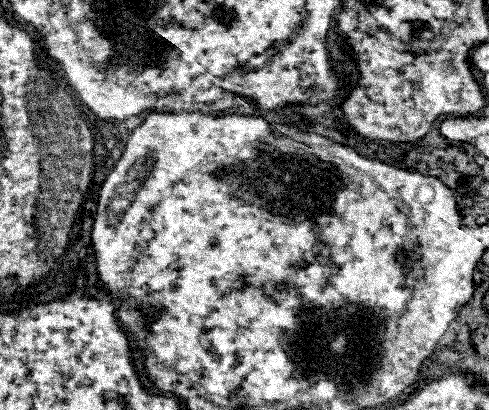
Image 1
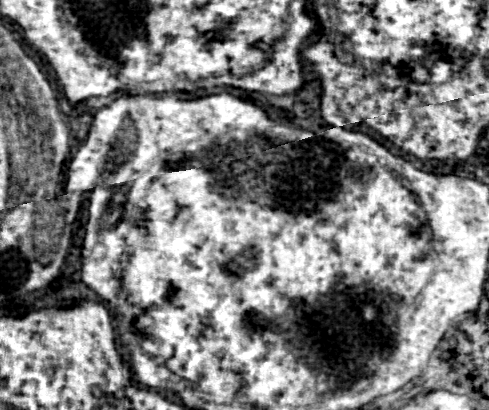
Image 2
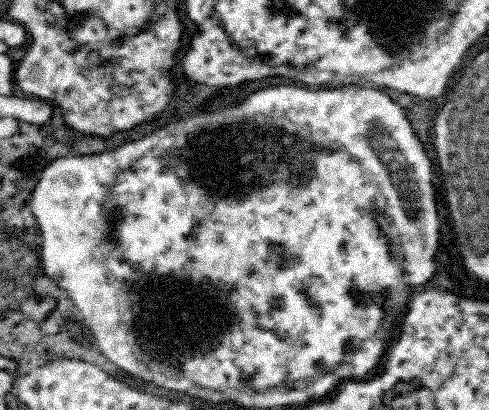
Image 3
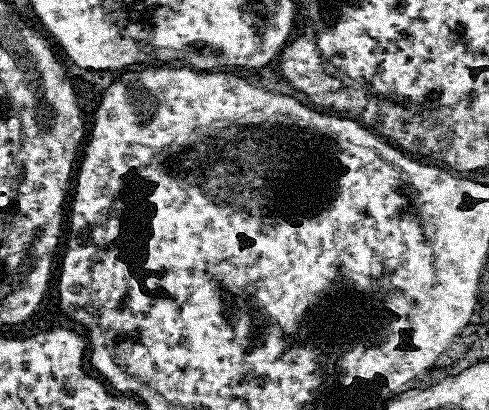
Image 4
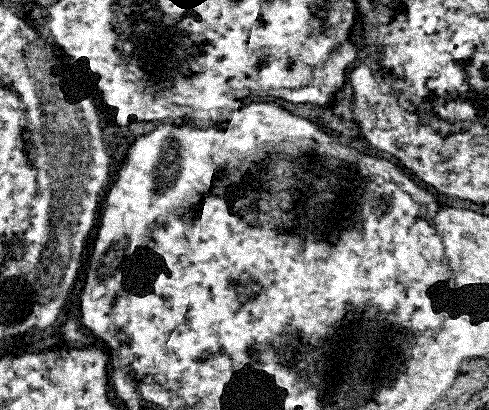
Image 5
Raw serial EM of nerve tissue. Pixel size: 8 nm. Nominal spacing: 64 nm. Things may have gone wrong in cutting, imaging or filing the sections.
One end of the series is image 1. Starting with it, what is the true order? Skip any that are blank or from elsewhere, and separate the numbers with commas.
1, 3, 2, 5, 4

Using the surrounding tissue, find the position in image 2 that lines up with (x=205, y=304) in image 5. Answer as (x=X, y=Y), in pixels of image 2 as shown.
(x=194, y=284)

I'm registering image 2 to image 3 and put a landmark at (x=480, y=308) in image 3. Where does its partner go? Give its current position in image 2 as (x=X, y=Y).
(x=41, y=309)

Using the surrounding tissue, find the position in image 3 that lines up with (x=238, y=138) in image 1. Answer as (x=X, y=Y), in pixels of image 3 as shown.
(x=292, y=115)

